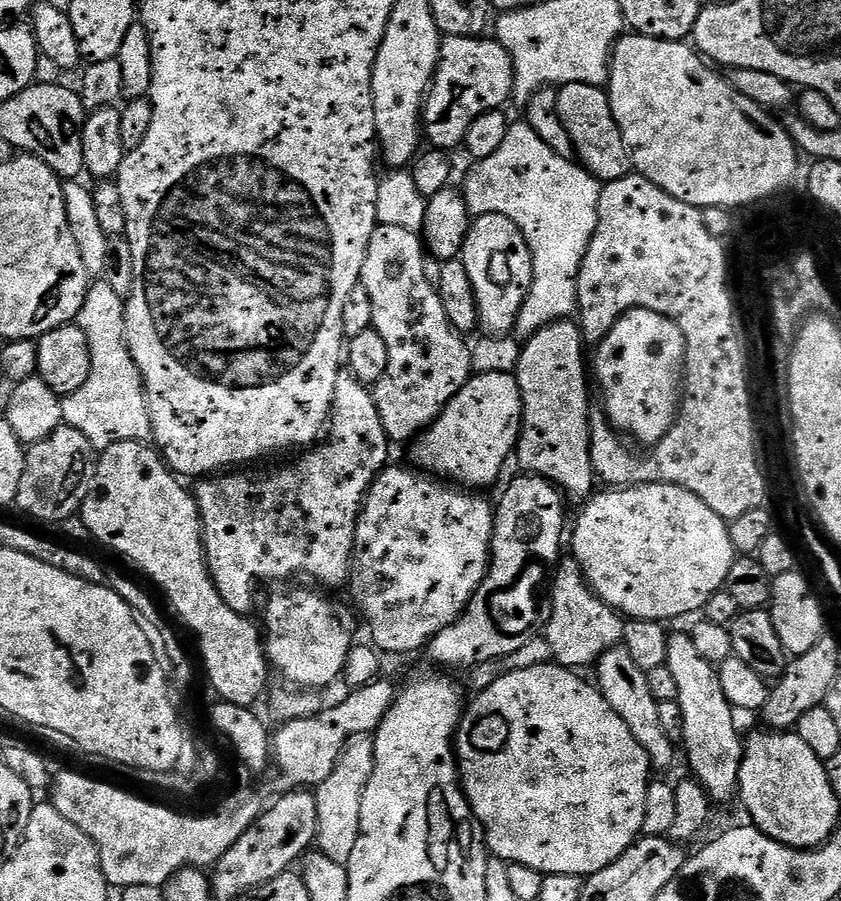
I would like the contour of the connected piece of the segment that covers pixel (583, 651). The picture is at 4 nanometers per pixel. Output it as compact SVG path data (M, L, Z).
M574 558L561 559L555 565L556 577L552 580L552 609L547 609L546 623L542 629L552 654L553 661L563 668L573 670L588 667L599 660L606 650L619 647L624 638L625 617L615 612L596 593Z

